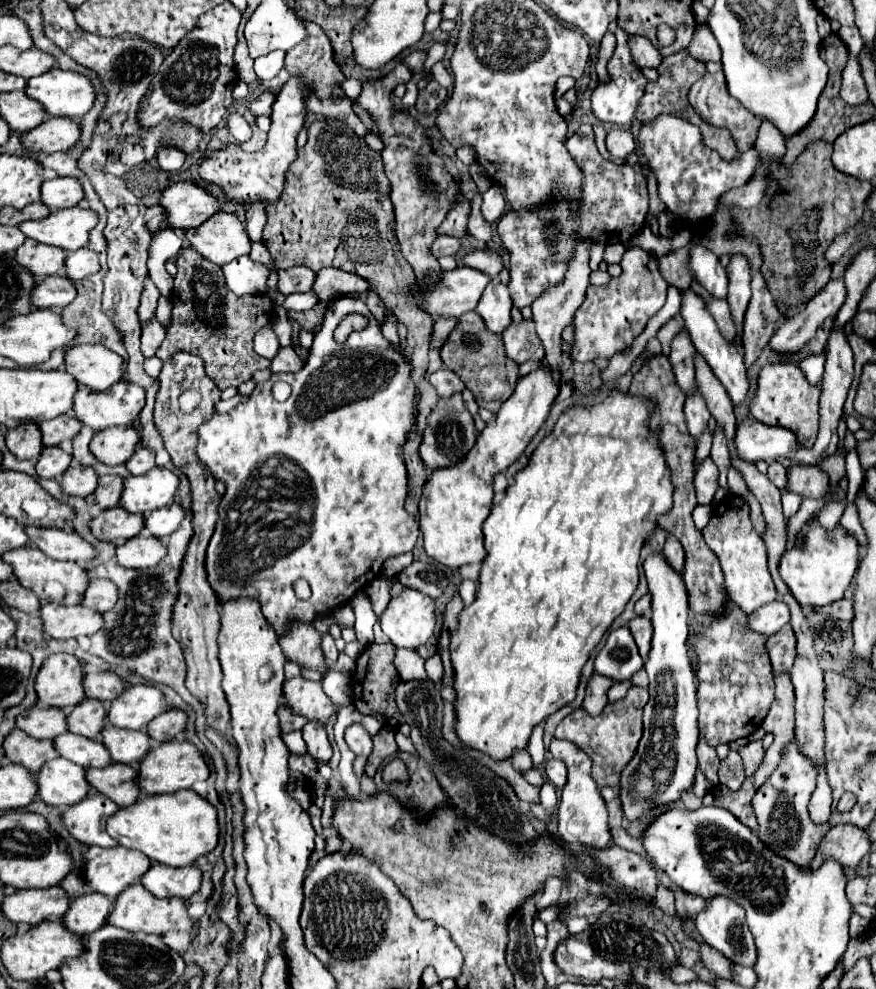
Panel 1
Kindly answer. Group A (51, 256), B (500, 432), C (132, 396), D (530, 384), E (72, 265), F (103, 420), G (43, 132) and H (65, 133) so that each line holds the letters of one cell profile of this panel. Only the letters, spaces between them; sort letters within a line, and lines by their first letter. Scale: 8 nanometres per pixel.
A
B D
C F
E
G H

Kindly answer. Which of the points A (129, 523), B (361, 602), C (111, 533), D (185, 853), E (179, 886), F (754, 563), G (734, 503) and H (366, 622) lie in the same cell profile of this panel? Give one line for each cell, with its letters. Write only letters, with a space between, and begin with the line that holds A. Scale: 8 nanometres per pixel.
A C
B H
D
E
F G

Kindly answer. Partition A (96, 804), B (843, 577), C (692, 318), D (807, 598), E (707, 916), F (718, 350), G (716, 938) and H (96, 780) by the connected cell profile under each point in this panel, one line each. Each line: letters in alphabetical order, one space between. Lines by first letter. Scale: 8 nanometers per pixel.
A
B D
C F
E G
H

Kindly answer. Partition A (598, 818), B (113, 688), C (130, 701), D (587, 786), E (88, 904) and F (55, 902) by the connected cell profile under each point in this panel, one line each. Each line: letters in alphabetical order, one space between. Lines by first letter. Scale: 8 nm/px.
A D
B
C
E
F

